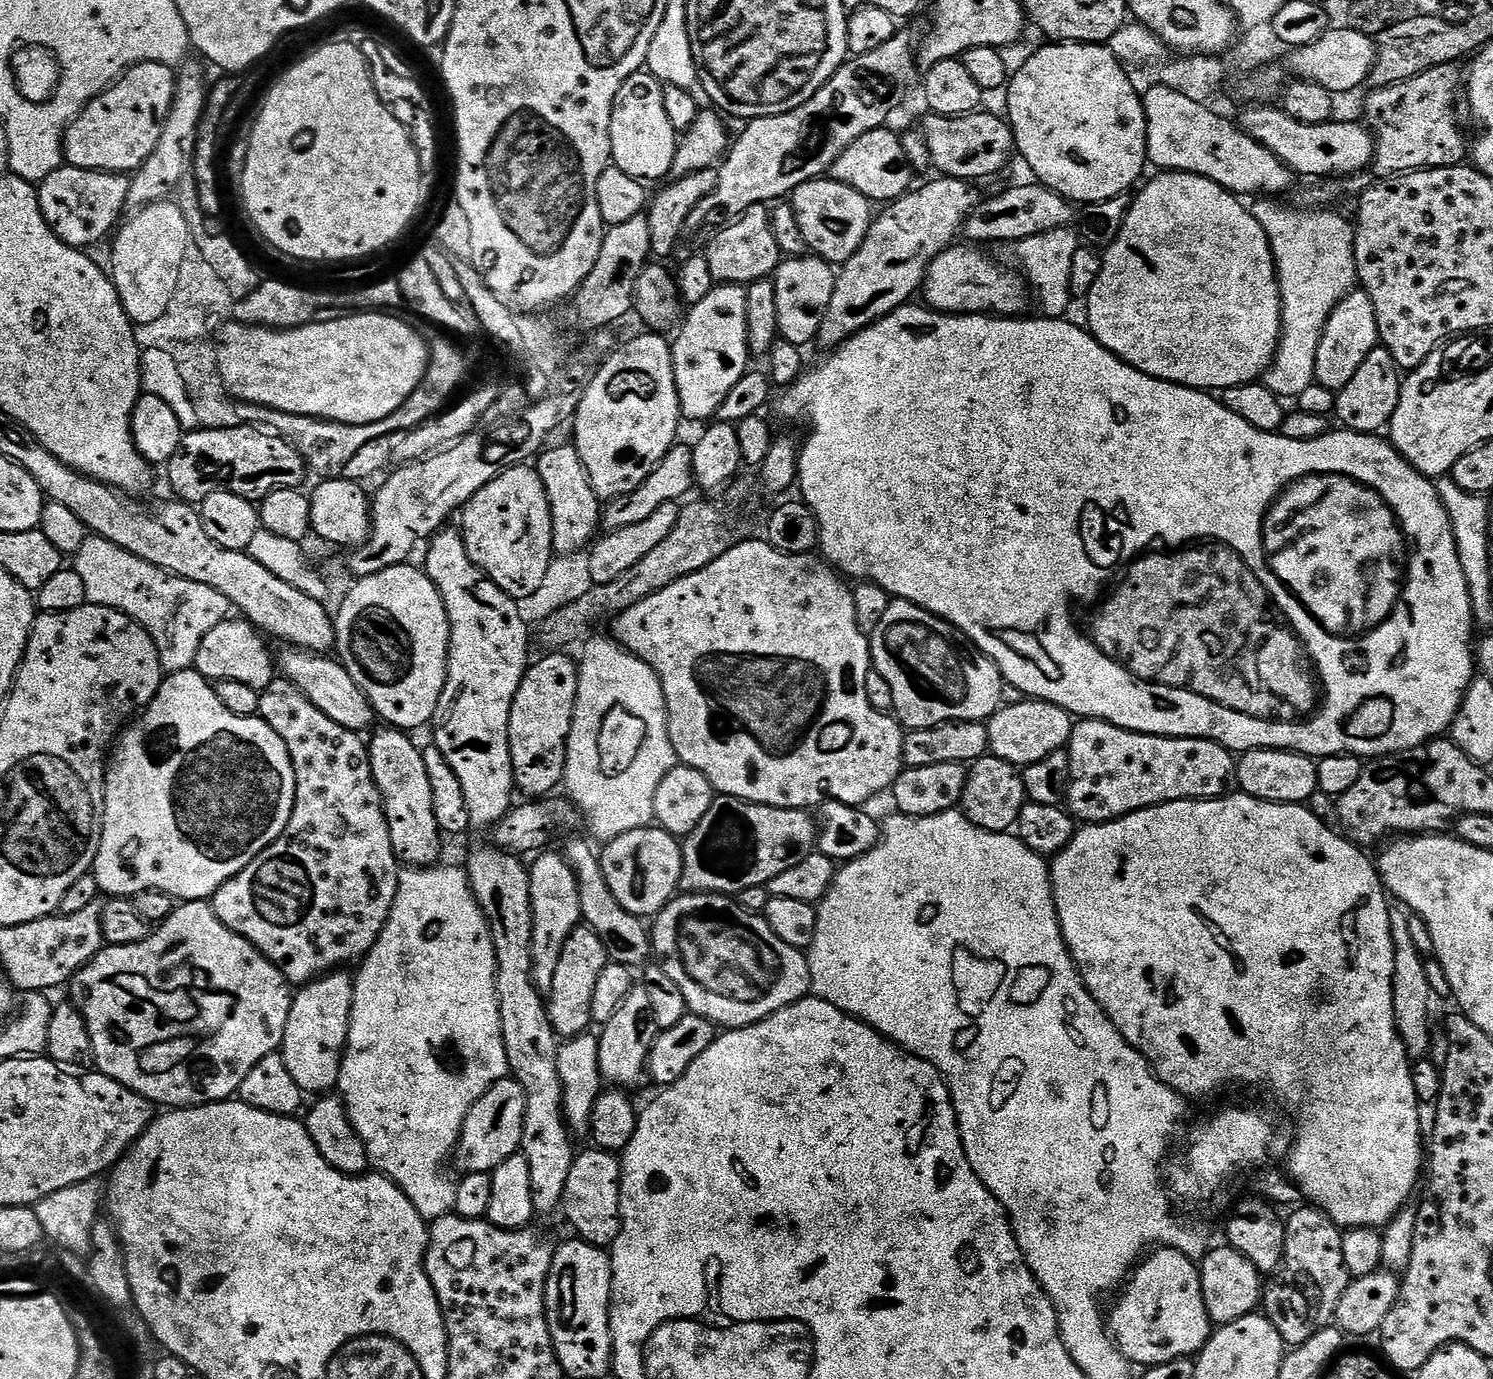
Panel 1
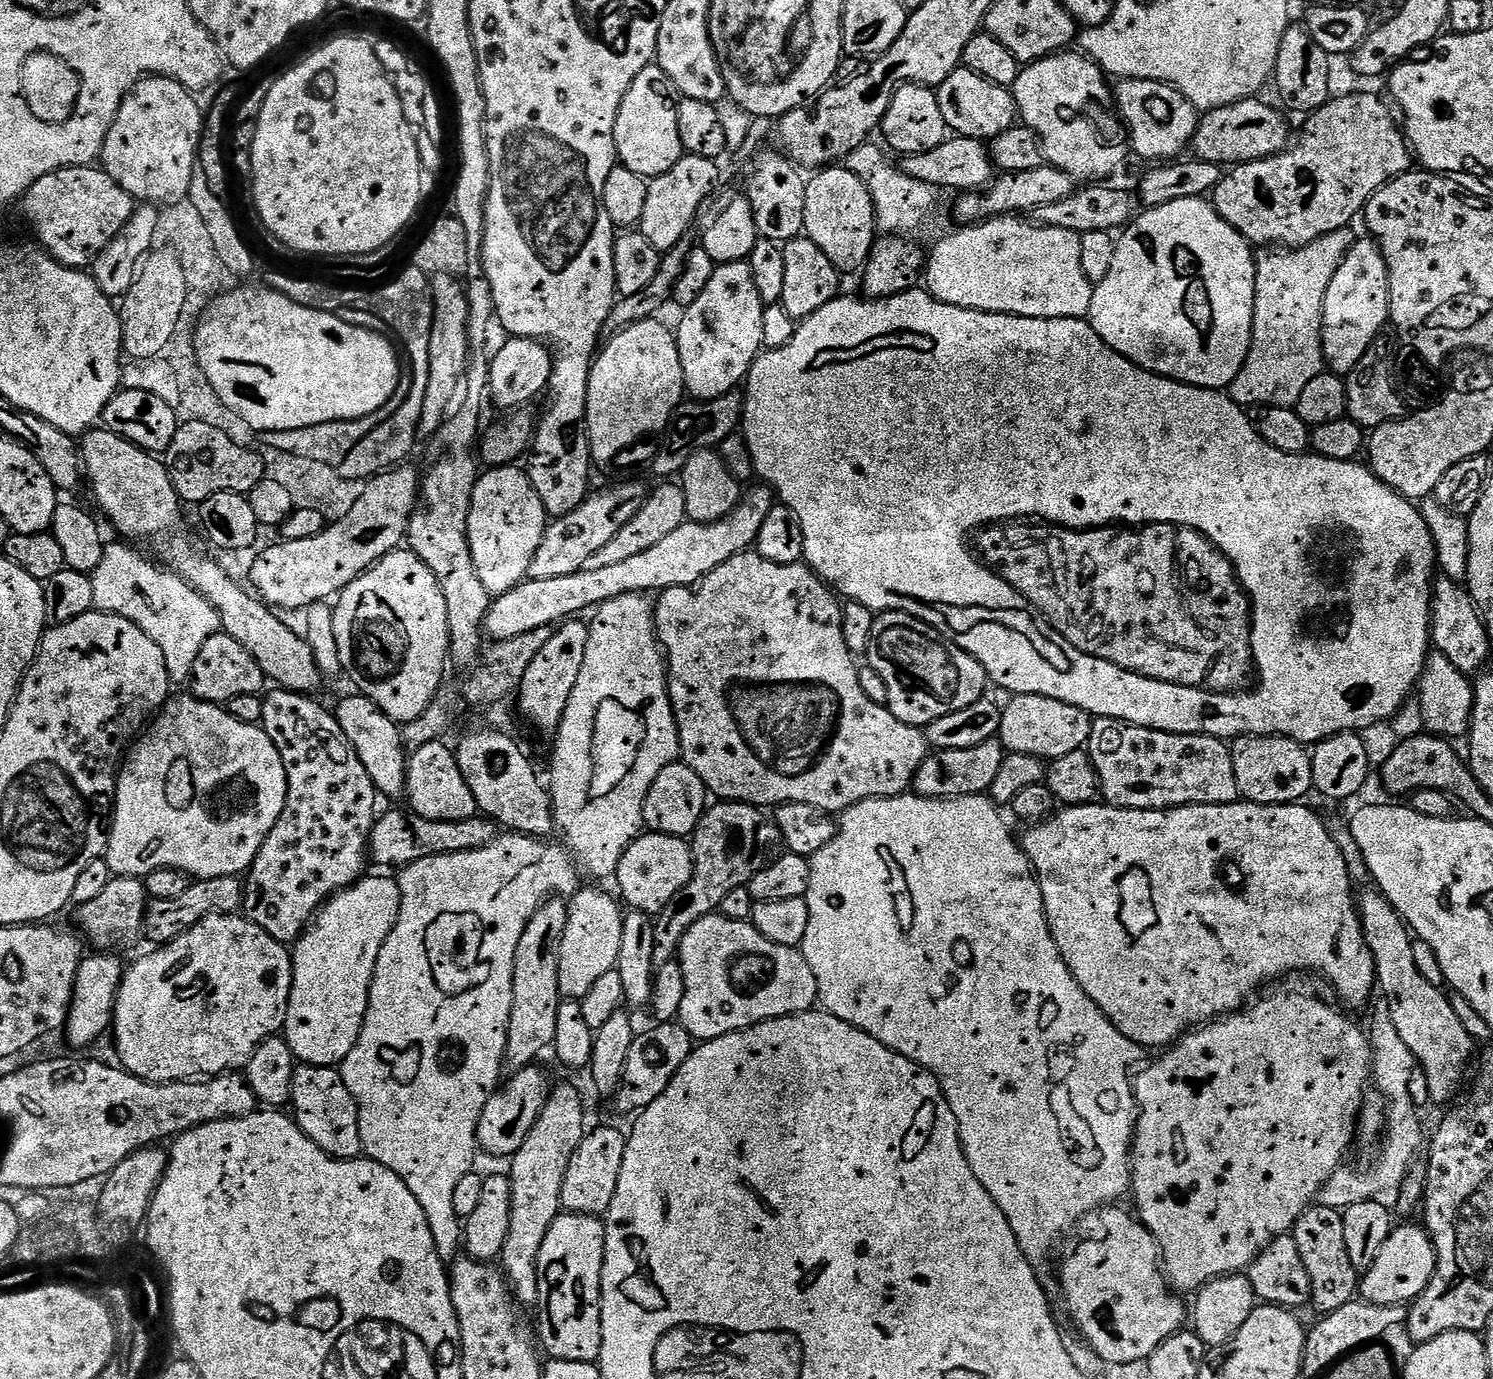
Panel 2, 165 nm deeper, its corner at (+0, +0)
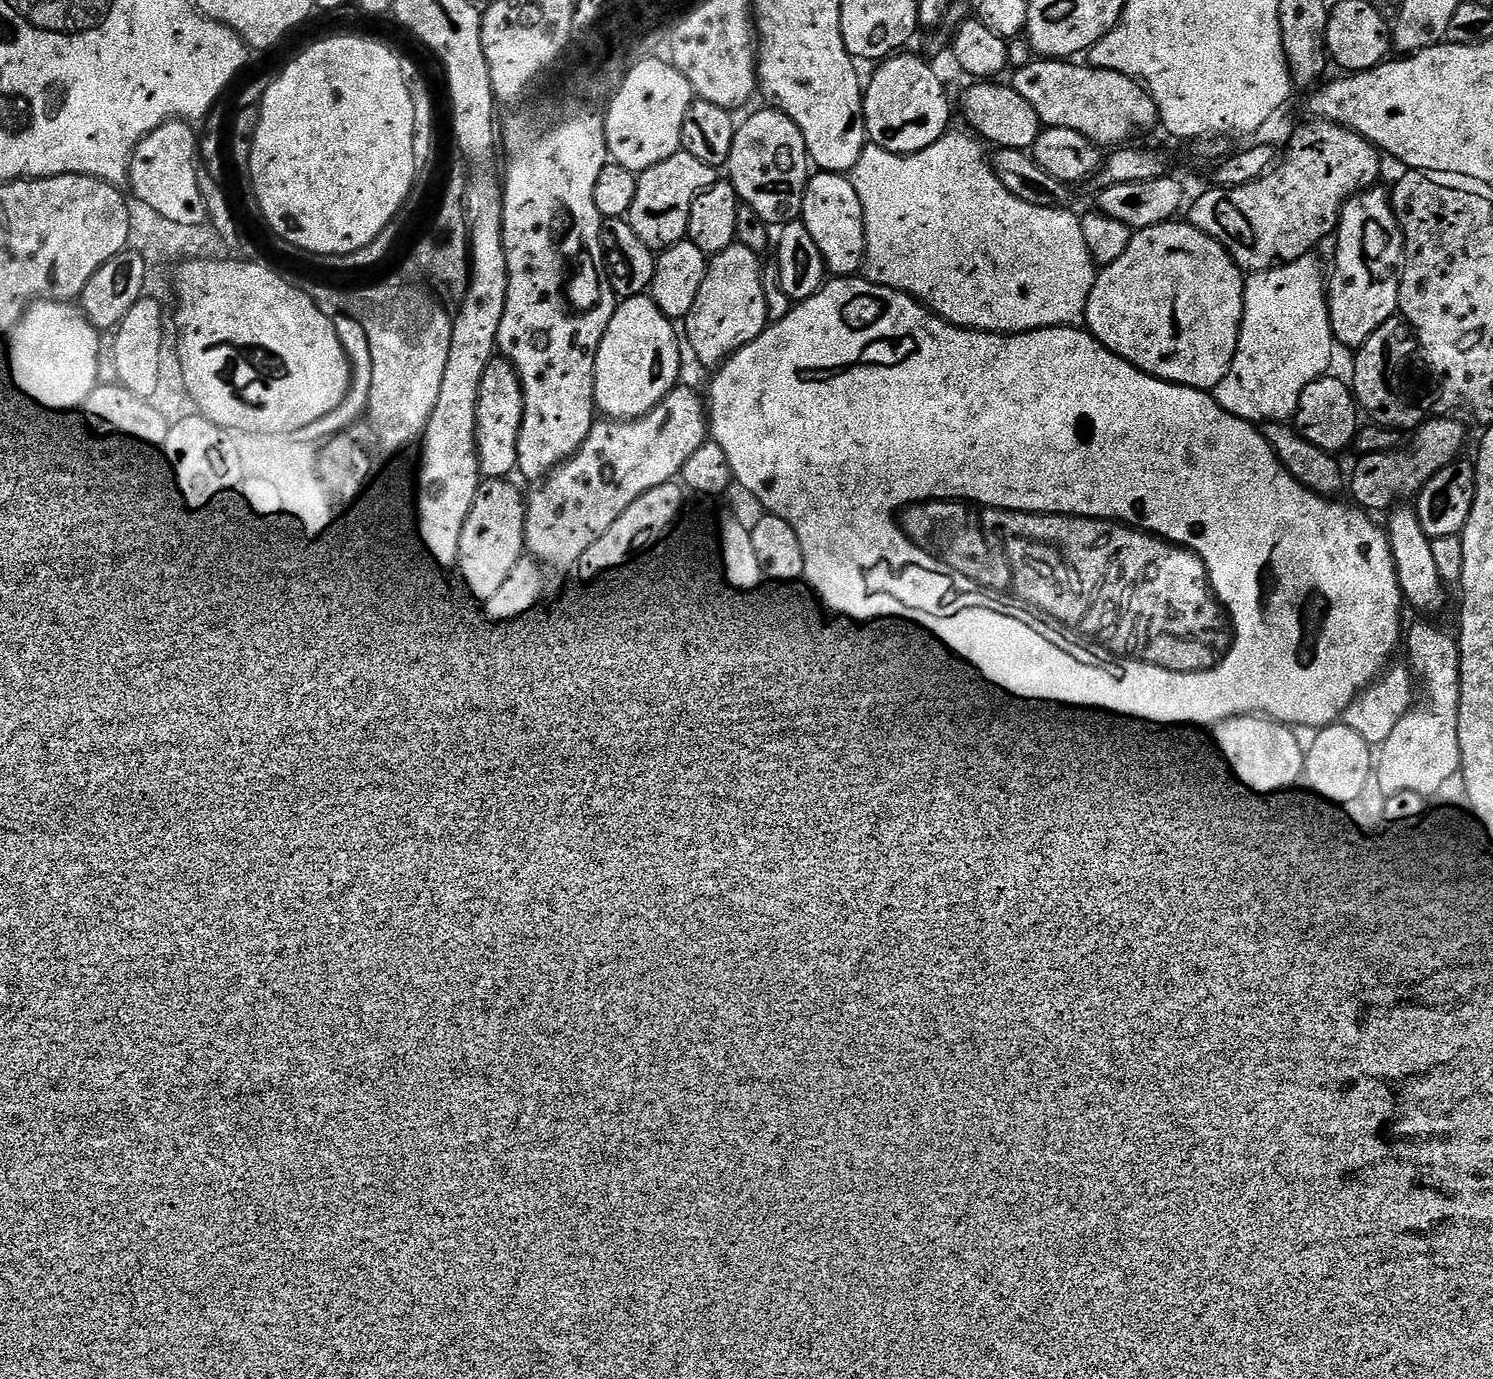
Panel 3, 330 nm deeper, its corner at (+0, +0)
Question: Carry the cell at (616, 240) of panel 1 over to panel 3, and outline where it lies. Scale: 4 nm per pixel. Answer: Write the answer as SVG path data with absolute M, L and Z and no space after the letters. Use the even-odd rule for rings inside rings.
M493 358L486 362L478 378L472 407L472 426L468 435L469 447L472 450L474 472L480 478L504 478L508 471L517 467L516 459L516 426L520 423L520 387L516 384L516 375L504 364L503 360Z

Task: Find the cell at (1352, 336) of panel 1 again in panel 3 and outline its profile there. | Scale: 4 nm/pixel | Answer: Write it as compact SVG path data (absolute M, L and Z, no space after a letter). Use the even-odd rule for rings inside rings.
M1380 176L1377 180L1365 181L1362 185L1352 189L1345 200L1340 204L1338 223L1335 225L1336 236L1336 312L1334 308L1334 320L1338 325L1338 332L1348 340L1353 340L1353 345L1358 346L1374 330L1374 326L1381 324L1387 316L1393 315L1400 308L1400 284L1404 280L1404 265L1408 263L1408 233L1404 230L1404 220L1398 203L1398 184L1388 176Z

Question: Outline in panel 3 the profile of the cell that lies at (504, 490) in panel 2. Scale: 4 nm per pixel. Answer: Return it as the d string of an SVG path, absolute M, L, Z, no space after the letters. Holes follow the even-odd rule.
M488 478L484 484L475 489L472 500L466 506L462 518L458 522L456 532L452 536L451 547L456 548L456 568L460 576L473 588L477 594L488 592L492 586L502 578L502 570L517 555L520 548L520 498L515 487L508 485L509 481L504 478Z

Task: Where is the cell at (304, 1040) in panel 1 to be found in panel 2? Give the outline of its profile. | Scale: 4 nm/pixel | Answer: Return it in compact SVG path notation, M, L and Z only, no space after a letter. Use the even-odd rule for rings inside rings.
M365 875L351 888L343 888L324 903L316 913L303 936L291 949L292 954L292 989L282 1038L290 1046L292 1055L300 1064L336 1068L354 1050L354 1042L362 1034L364 1015L368 1009L370 986L374 978L374 966L390 930L398 922L400 913L400 885L391 875Z

